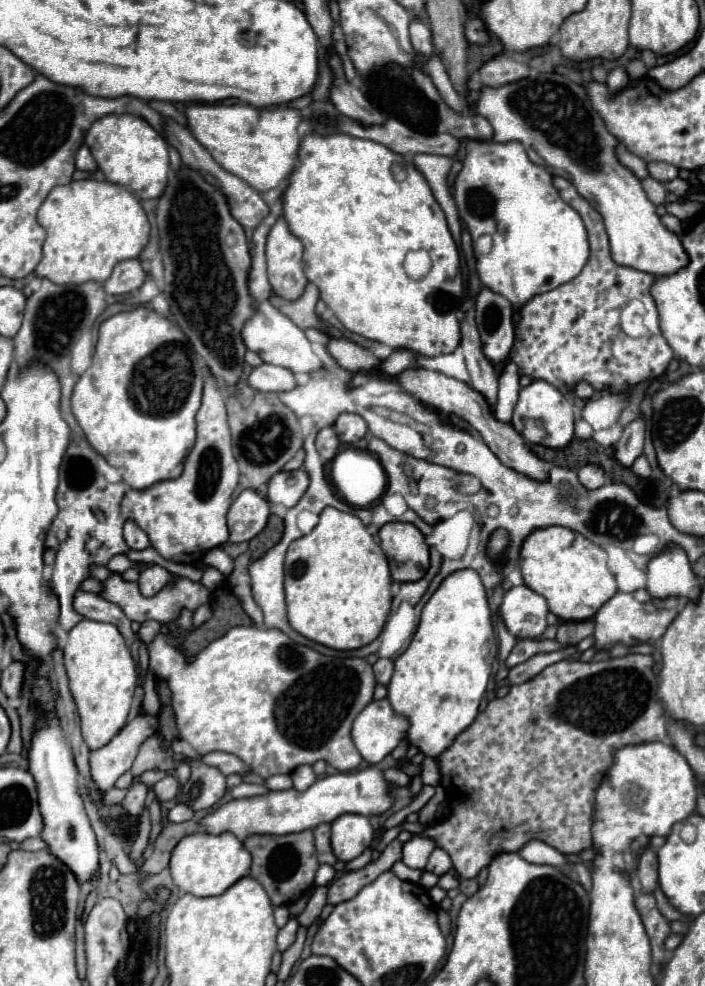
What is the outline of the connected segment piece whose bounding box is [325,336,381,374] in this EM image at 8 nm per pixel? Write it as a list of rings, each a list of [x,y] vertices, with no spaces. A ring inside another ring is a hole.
[[[329,336],[329,342],[325,348],[337,360],[337,364],[351,374],[369,372],[369,368],[373,368],[373,364],[381,364],[381,358],[377,358],[371,350],[367,350],[351,340],[345,340],[345,338]]]

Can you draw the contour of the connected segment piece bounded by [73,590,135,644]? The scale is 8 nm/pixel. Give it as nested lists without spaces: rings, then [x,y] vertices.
[[[77,590],[73,596],[73,608],[83,618],[115,624],[119,628],[119,632],[123,634],[123,638],[127,640],[127,644],[131,644],[135,640],[135,634],[131,630],[131,620],[123,614],[123,610],[117,604],[103,600],[99,594]]]

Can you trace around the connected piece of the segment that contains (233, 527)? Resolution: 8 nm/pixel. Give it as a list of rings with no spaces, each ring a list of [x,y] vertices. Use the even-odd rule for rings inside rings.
[[[243,490],[229,508],[229,542],[247,542],[255,538],[269,520],[269,502],[257,490]]]

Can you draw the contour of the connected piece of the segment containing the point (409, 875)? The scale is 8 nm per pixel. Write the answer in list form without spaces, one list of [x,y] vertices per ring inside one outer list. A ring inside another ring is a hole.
[[[397,862],[393,868],[391,868],[401,880],[411,880],[411,882],[419,882],[421,878],[421,870],[413,870],[413,868],[407,868],[403,862]]]

